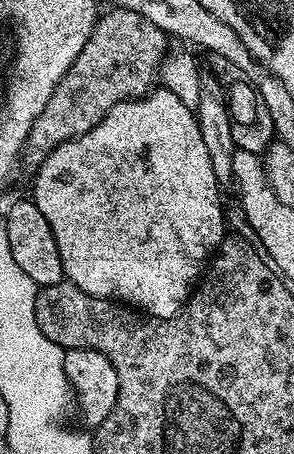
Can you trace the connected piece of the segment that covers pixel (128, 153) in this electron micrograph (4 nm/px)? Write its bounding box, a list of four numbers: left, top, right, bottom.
[32,85,227,319]

